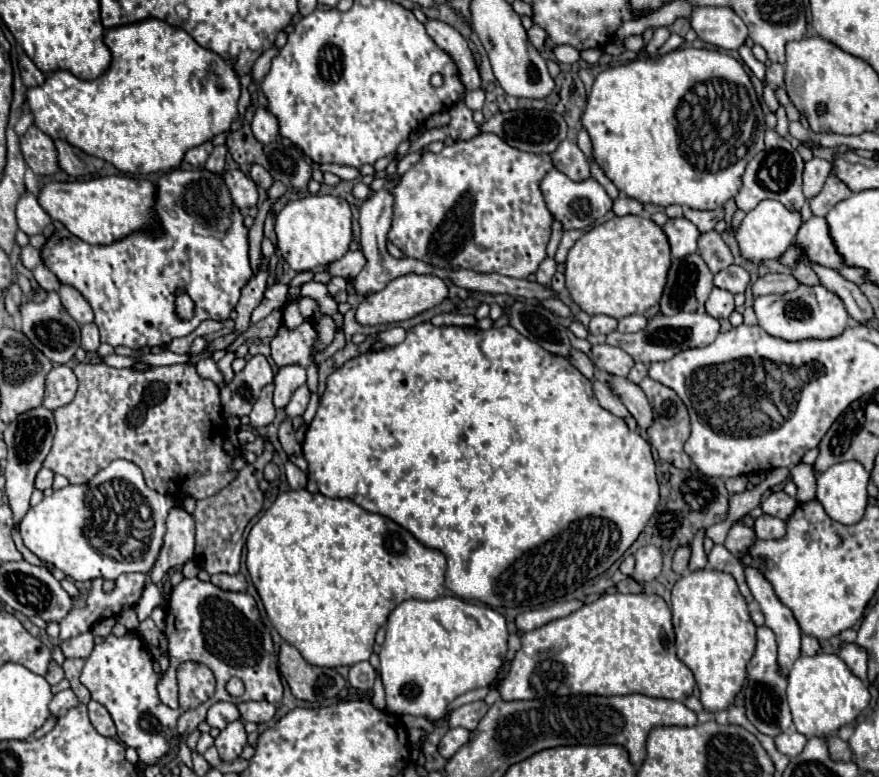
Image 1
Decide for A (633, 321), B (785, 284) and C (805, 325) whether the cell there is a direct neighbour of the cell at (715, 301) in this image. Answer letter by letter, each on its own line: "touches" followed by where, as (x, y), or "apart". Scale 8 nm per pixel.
A: apart
B: apart
C: apart

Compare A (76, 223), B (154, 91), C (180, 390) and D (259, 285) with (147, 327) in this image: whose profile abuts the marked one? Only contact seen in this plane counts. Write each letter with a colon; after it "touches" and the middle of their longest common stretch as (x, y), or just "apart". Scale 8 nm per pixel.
A: touches (103, 244)
B: touches (169, 170)
C: apart
D: touches (241, 292)

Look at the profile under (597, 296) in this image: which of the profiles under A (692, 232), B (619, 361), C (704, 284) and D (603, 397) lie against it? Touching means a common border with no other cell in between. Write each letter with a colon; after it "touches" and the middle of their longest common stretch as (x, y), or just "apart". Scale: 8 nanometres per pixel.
A: touches (667, 241)
B: apart
C: touches (666, 280)
D: apart

